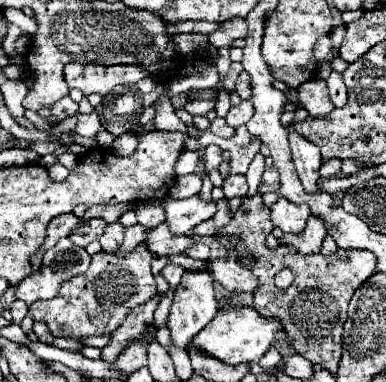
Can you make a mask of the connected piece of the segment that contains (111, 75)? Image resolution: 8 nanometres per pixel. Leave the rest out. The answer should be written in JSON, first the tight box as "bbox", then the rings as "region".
{"bbox":[65,63,147,95],"region":[[[69,63],[65,65],[65,81],[69,87],[77,87],[83,95],[99,93],[107,95],[113,91],[115,85],[121,83],[135,83],[147,77],[147,73],[137,65],[83,65],[83,63]]]}

